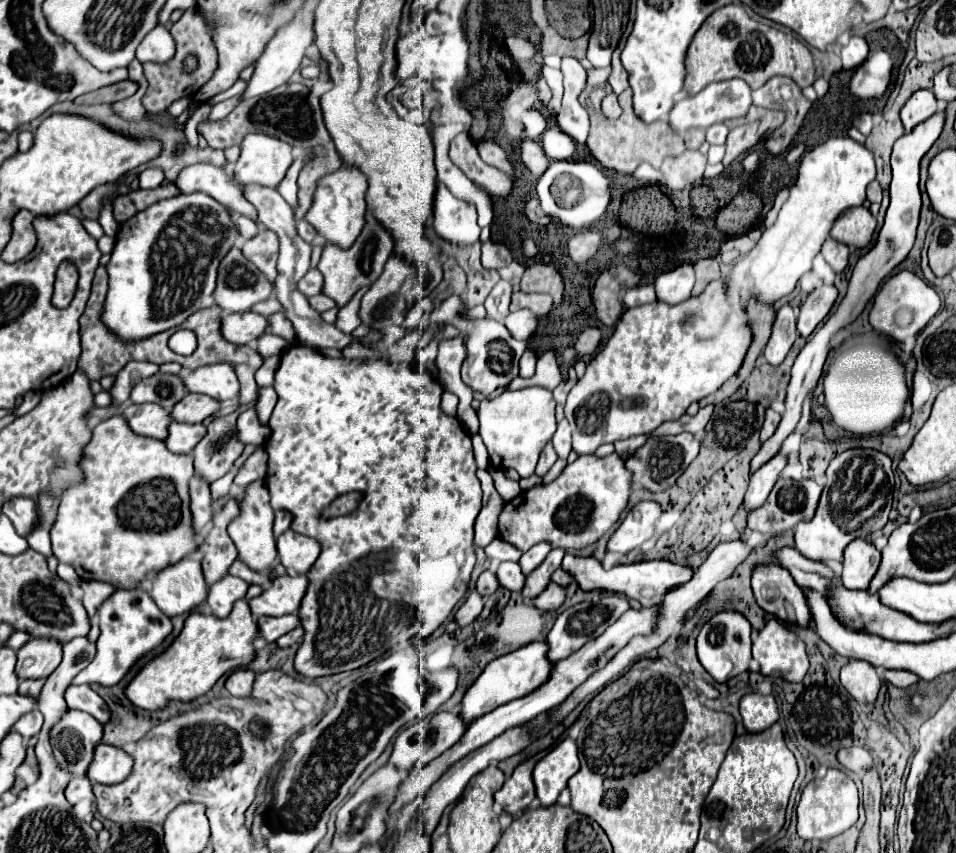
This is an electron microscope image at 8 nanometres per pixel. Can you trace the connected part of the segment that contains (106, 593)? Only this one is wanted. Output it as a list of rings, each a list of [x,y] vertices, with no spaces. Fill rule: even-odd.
[[[88,580],[88,582],[82,582],[82,590],[84,590],[82,602],[84,602],[84,606],[86,606],[88,618],[94,620],[98,608],[104,604],[104,600],[108,600],[118,588],[116,588],[114,584],[110,584],[110,582]]]

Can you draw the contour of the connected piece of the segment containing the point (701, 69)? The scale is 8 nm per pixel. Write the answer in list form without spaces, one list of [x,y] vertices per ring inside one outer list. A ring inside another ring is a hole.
[[[728,4],[700,26],[692,44],[686,52],[686,78],[684,90],[698,94],[712,82],[722,82],[730,78],[742,78],[752,90],[766,84],[772,76],[788,76],[800,88],[806,88],[814,82],[814,64],[810,50],[796,38],[788,38],[784,32],[770,28],[762,22],[748,18],[742,6]]]

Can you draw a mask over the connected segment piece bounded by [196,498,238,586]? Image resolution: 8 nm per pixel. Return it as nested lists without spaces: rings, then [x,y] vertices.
[[[230,498],[218,512],[214,512],[212,530],[202,540],[202,544],[196,548],[198,552],[204,554],[202,572],[204,572],[206,586],[212,586],[220,578],[224,578],[228,574],[228,568],[232,566],[232,562],[238,558],[238,550],[226,532],[228,524],[236,516],[236,512],[238,512],[238,502],[234,498]]]

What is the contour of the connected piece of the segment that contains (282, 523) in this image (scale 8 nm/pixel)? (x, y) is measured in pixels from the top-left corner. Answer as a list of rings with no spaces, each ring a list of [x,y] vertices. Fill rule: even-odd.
[[[278,510],[276,512],[276,520],[274,520],[274,536],[278,538],[282,532],[286,532],[292,524],[292,516],[290,512],[284,512],[284,510]]]

